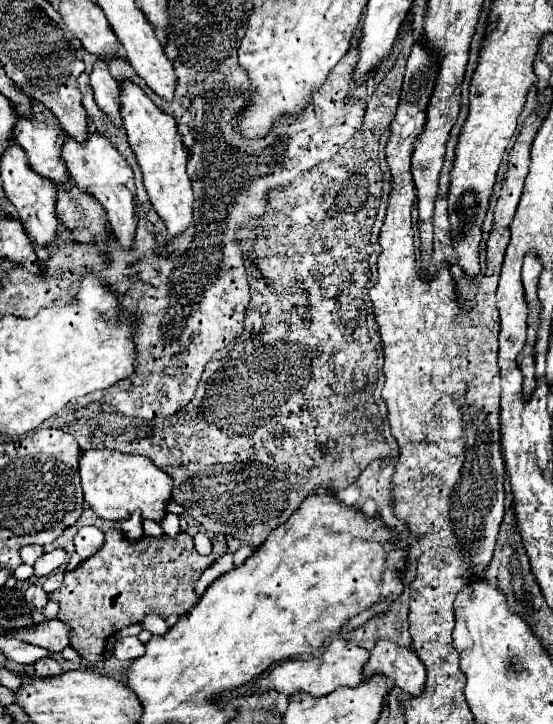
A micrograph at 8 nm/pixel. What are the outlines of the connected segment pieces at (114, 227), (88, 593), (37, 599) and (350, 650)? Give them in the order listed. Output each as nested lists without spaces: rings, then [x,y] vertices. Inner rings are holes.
[[[89,133],[87,143],[75,143],[75,139],[65,139],[63,145],[63,159],[69,169],[71,179],[75,185],[95,197],[109,219],[111,231],[119,245],[123,249],[133,247],[133,237],[135,237],[135,227],[137,227],[137,217],[135,217],[135,183],[133,183],[133,171],[127,167],[127,161],[119,155],[115,147],[111,147],[109,139],[99,135],[99,133]]]
[[[111,529],[105,533],[103,549],[83,561],[77,569],[65,571],[61,587],[49,593],[49,599],[59,603],[59,619],[71,627],[71,647],[77,649],[83,659],[95,663],[103,657],[107,639],[123,627],[141,623],[149,613],[163,619],[173,613],[185,615],[197,605],[197,579],[225,553],[227,543],[223,535],[213,541],[213,553],[203,557],[197,553],[189,533],[179,533],[175,539],[167,535],[159,539],[141,537],[139,541],[129,543],[121,531]]]
[[[31,585],[25,593],[25,601],[33,609],[43,609],[47,605],[47,593],[43,591],[41,585]]]
[[[333,639],[329,643],[329,647],[325,649],[325,653],[321,657],[317,657],[315,661],[307,661],[307,659],[285,661],[285,663],[277,665],[267,677],[259,679],[251,691],[253,693],[277,691],[277,693],[283,693],[285,697],[293,697],[295,693],[303,691],[313,697],[325,697],[331,691],[335,691],[337,687],[357,687],[359,683],[363,683],[363,667],[365,667],[367,659],[369,659],[367,649],[361,649],[355,643],[349,643],[345,639]]]

